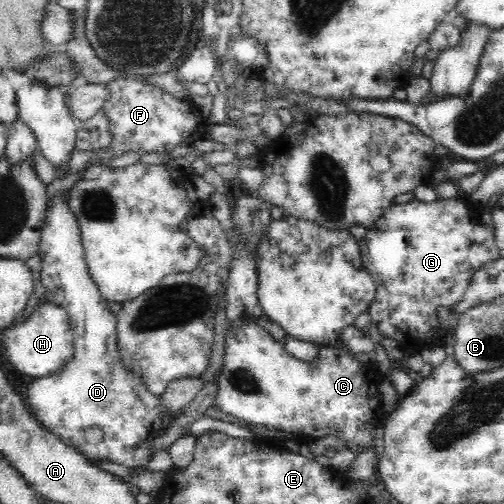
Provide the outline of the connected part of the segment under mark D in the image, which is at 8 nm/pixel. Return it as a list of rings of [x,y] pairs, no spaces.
[[[58,192],[49,197],[44,226],[40,230],[38,255],[42,260],[39,275],[46,288],[48,303],[59,304],[69,316],[74,352],[57,371],[32,380],[26,387],[27,401],[32,414],[44,428],[59,436],[66,444],[78,449],[95,464],[114,462],[126,468],[148,466],[152,460],[156,438],[164,432],[164,421],[168,415],[159,396],[150,392],[131,372],[126,372],[119,363],[116,349],[116,315],[110,311],[108,301],[104,300],[97,285],[92,281],[84,260],[84,250],[75,213],[71,210],[67,192]]]

